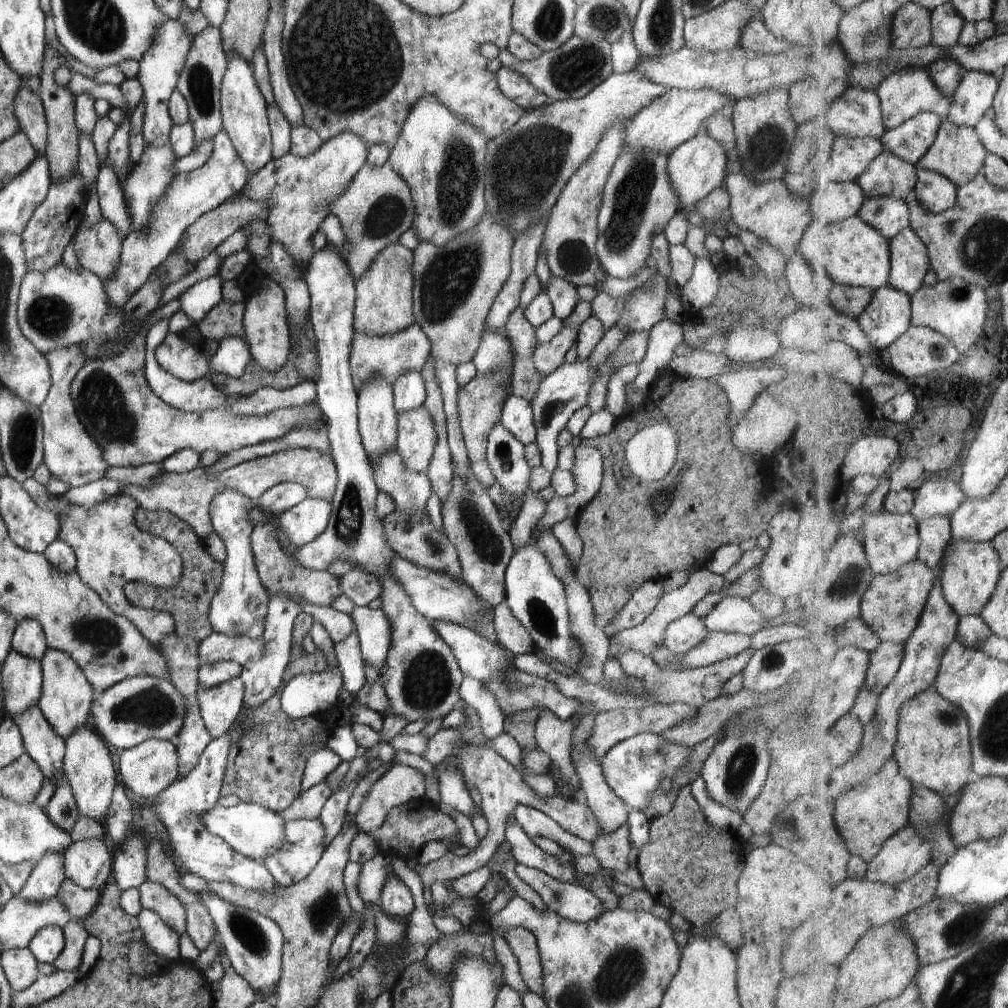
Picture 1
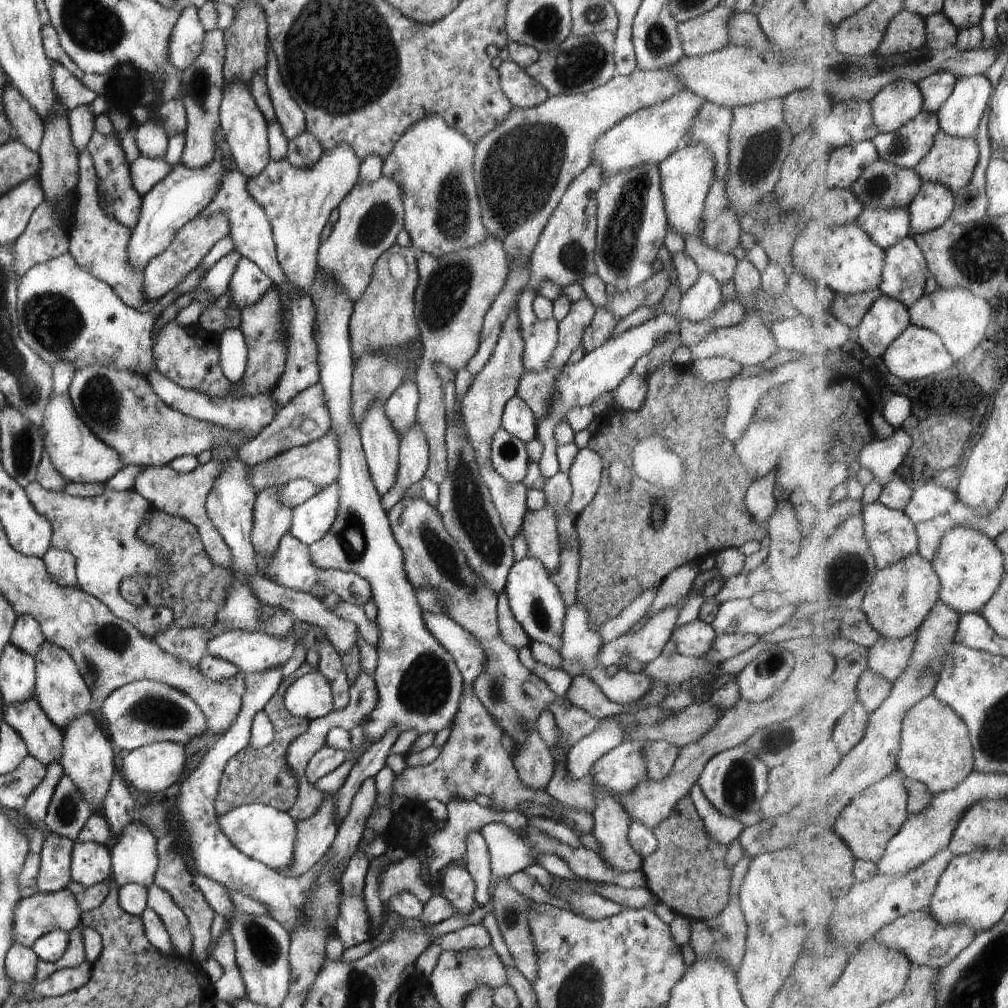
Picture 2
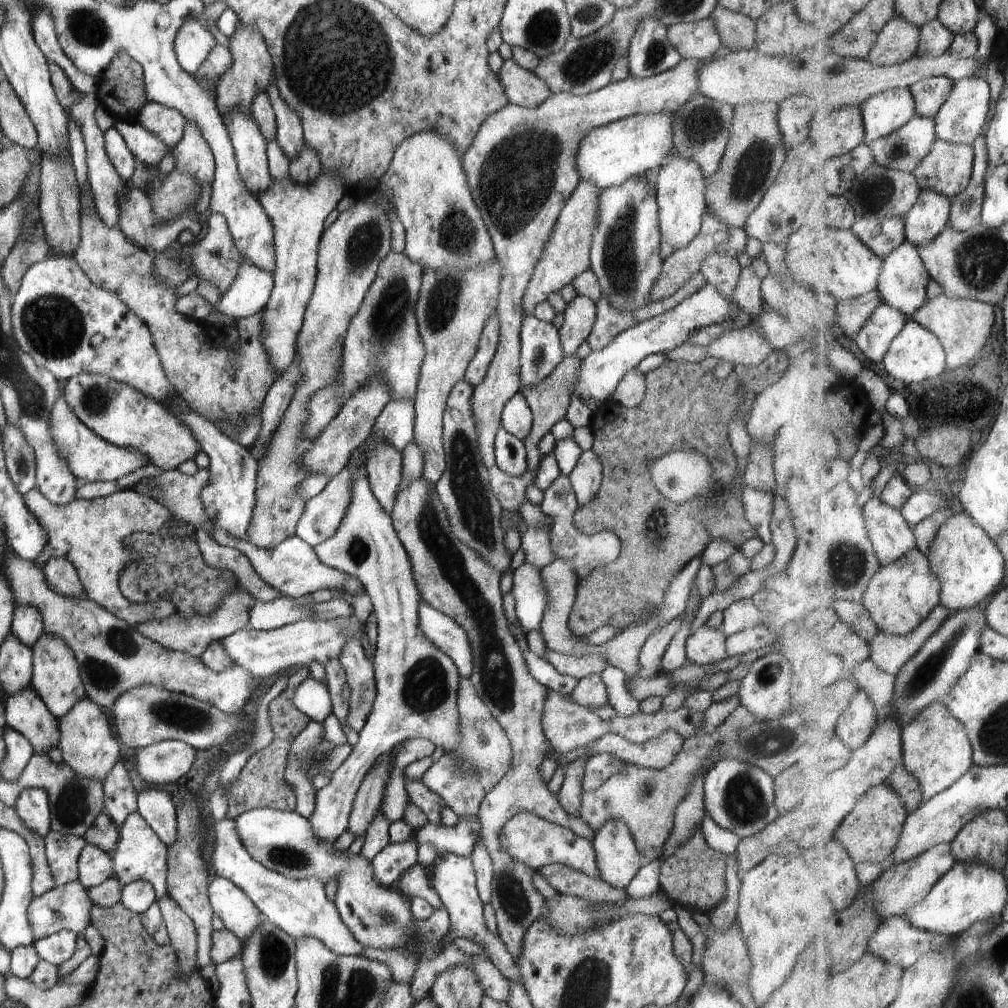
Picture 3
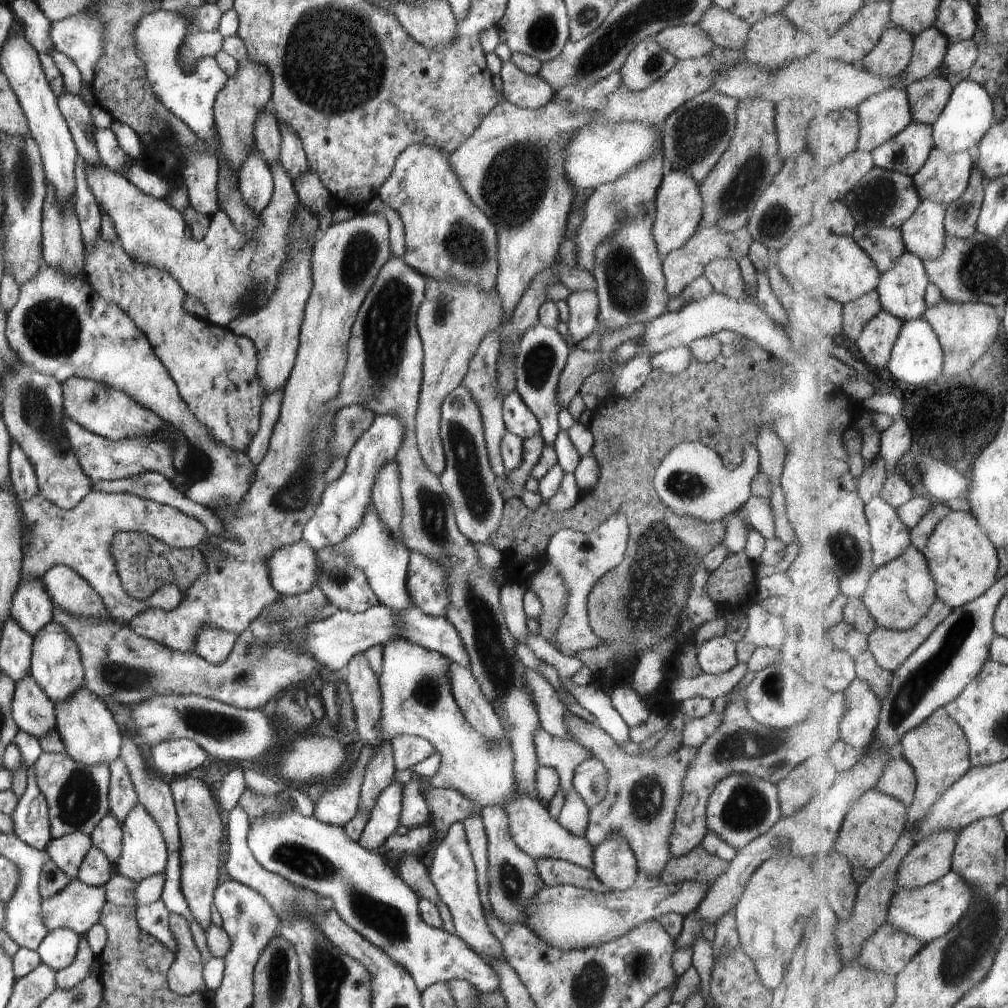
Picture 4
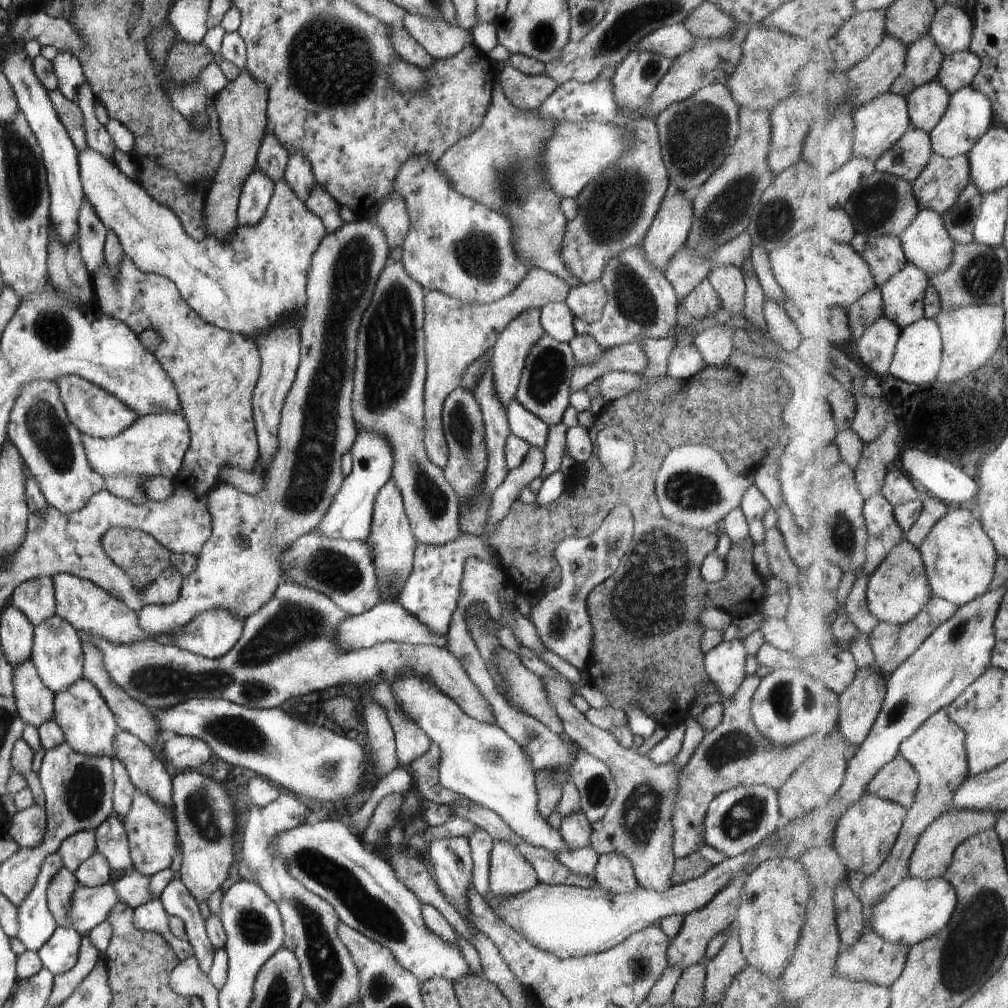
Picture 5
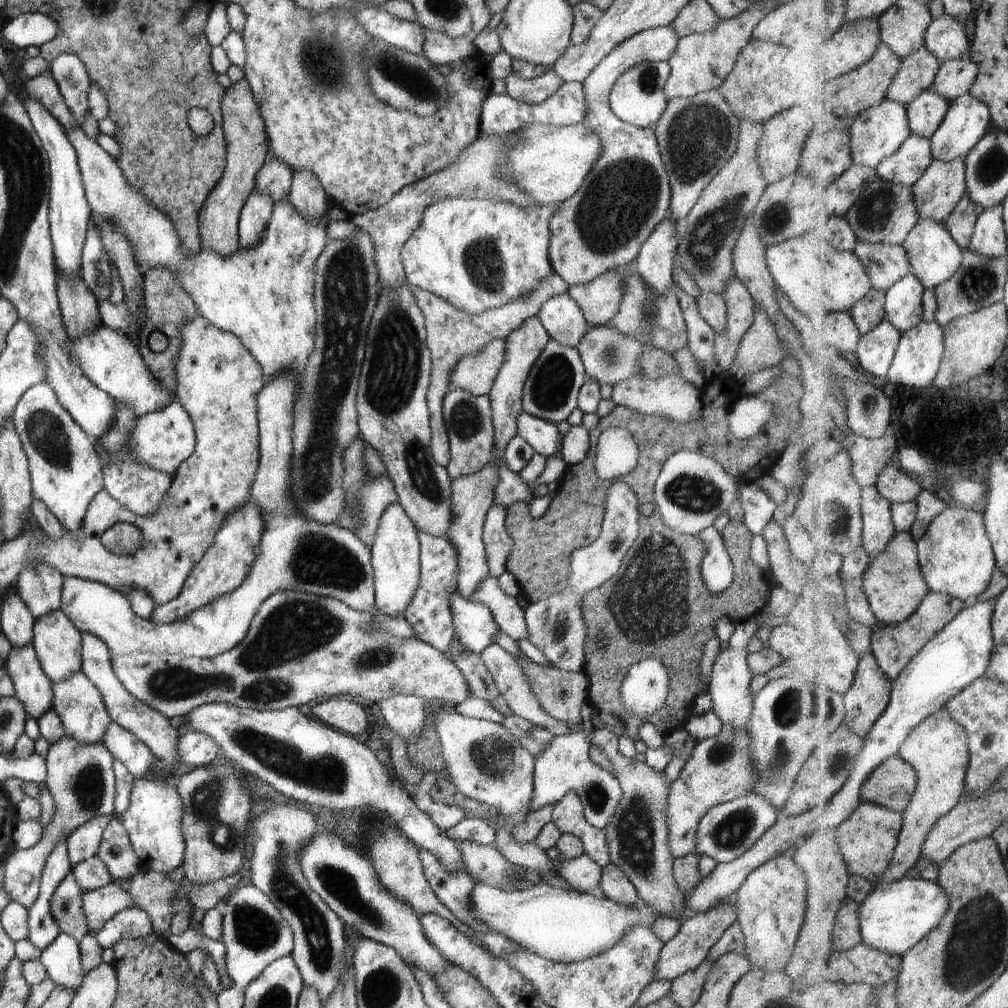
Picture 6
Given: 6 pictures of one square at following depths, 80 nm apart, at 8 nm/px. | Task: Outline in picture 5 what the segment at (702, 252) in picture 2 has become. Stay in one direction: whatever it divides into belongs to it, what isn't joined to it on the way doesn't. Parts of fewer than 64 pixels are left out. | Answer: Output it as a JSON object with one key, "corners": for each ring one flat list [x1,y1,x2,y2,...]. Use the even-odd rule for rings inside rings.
{"corners":[[720,265,707,274,708,282,717,292,722,307,732,317,742,317,744,312,744,285,742,271,734,265]]}

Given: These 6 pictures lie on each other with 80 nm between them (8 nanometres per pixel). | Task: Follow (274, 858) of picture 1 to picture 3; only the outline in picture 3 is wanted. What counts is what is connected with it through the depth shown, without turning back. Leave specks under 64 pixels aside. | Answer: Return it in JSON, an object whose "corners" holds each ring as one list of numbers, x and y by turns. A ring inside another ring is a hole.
{"corners":[[357,450,351,455,351,501,346,518,332,535,332,538,313,547,317,557,330,568,353,575,365,588,373,602,373,610,377,618,378,647,373,660,377,695,373,702,371,715,359,734,358,742,353,745,344,762,326,775,329,782,316,791,315,809,308,820,315,833,323,841,336,841,347,829,350,813,353,809,359,786,364,775,373,763,381,756,388,755,394,745,404,739,428,739,435,746,442,746,446,753,453,753,461,741,459,729,459,712,457,709,458,687,461,676,453,660,438,650,419,630,418,607,421,596,413,578,413,568,404,545,394,530,391,516,386,514,370,490,369,480,357,462]]}

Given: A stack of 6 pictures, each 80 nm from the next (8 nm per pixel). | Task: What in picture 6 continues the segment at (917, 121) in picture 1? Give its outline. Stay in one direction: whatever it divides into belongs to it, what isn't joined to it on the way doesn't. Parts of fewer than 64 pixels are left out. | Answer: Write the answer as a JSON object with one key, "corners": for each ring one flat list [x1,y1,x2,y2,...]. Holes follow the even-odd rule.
{"corners":[[912,135,894,156,887,158,878,168,880,178,893,185,913,189,933,165,933,142,920,135]]}

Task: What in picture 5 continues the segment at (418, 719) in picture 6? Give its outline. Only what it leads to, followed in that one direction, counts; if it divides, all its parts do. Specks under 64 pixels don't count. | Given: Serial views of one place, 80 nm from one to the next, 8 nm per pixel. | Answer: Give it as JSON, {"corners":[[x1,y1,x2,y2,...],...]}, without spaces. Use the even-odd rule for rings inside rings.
{"corners":[[379,682,373,690,373,698,385,710,395,734,395,749,400,767,422,756,430,746,427,734,418,723,396,702,395,694,387,682]]}

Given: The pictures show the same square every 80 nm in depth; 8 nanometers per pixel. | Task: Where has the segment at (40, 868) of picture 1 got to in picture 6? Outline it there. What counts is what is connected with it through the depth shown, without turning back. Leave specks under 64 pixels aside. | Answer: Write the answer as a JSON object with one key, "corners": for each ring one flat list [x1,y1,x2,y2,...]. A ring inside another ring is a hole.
{"corners":[[113,815,95,816,75,828,67,838,67,853,70,862,76,866,97,854,104,829,113,821]]}

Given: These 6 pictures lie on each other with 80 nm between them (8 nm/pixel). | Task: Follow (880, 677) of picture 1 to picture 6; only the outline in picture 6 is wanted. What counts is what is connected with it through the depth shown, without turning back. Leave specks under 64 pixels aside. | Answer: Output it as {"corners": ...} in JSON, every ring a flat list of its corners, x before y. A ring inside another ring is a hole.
{"corners":[[931,591,921,608,908,621,893,625,880,622,873,628,872,651,883,671,896,681,906,667,933,641,969,604,951,594]]}

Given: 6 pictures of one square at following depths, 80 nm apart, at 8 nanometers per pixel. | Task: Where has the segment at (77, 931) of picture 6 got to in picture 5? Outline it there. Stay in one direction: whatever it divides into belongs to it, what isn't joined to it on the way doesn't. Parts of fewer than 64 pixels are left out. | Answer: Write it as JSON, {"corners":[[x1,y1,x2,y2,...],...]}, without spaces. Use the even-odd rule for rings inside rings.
{"corners":[[62,867,49,882,47,901,58,927,75,928,71,921,71,902,77,884,74,873,66,867]]}

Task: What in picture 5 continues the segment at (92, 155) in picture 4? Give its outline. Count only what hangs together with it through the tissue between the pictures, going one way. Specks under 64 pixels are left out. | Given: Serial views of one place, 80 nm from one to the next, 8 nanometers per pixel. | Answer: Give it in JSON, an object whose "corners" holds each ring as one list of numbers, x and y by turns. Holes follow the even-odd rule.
{"corners":[[58,89,49,90,47,93,74,146,79,151,87,149,89,146,84,137,84,120,80,107,76,106,75,102,69,101]]}

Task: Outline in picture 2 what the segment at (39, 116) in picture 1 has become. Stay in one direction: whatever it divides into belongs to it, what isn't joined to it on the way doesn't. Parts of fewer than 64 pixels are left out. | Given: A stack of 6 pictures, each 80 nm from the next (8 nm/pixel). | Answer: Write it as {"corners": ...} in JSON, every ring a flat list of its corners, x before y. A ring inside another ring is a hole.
{"corners":[[8,84,3,90,2,104,6,118,14,129,13,138,30,150,38,152,45,126,28,100,12,84]]}

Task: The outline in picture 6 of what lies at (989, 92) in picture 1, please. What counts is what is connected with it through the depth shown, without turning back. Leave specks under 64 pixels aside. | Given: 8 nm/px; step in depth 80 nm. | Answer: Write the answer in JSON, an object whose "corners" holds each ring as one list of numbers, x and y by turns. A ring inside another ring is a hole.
{"corners":[[972,94,964,95,958,101,952,102,950,110,938,129,931,138,933,142,933,155,943,161,966,159,978,146,978,143,995,127,993,114,988,103]]}

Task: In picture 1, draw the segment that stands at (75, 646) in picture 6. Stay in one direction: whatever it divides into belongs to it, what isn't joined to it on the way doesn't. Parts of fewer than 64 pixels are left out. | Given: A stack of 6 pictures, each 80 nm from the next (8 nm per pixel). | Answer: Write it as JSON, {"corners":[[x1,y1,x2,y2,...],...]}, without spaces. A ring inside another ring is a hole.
{"corners":[[48,647,39,663,42,669,42,684,38,708,54,732,66,740,78,727,84,726,91,716,92,685,74,659,64,651]]}

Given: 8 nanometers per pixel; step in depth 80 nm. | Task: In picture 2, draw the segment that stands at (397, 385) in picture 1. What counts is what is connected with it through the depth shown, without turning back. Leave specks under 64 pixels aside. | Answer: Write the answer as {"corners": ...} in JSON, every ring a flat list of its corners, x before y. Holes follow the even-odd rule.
{"corners":[[414,380,403,382,385,402,385,415,399,438,415,424,418,403,419,390]]}

